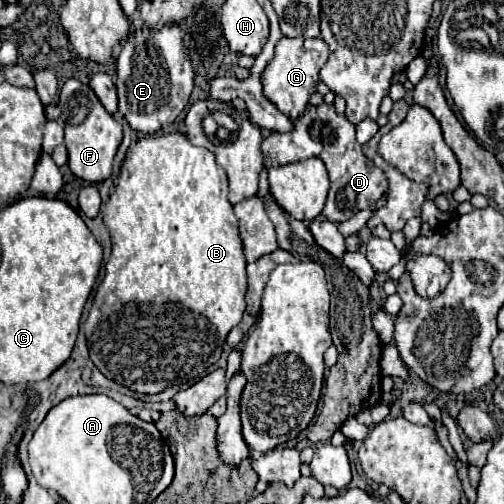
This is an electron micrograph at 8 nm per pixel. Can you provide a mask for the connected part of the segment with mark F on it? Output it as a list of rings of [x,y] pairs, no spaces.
[[[79,79],[65,81],[65,85],[59,91],[59,101],[47,107],[47,117],[63,123],[65,127],[65,145],[69,151],[71,173],[89,183],[103,183],[111,175],[111,163],[123,139],[123,129],[105,111],[95,91]]]

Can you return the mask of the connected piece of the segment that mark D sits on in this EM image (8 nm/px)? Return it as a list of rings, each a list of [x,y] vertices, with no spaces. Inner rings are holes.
[[[327,103],[319,107],[311,107],[303,117],[295,121],[295,129],[291,133],[283,133],[283,135],[271,133],[269,137],[265,137],[261,151],[267,167],[303,161],[305,155],[321,157],[327,165],[331,179],[331,189],[323,215],[335,223],[347,221],[357,211],[367,209],[371,203],[379,201],[389,189],[385,181],[385,173],[371,159],[363,155],[361,145],[355,141],[355,125],[347,121],[343,115],[337,115],[335,107]]]

